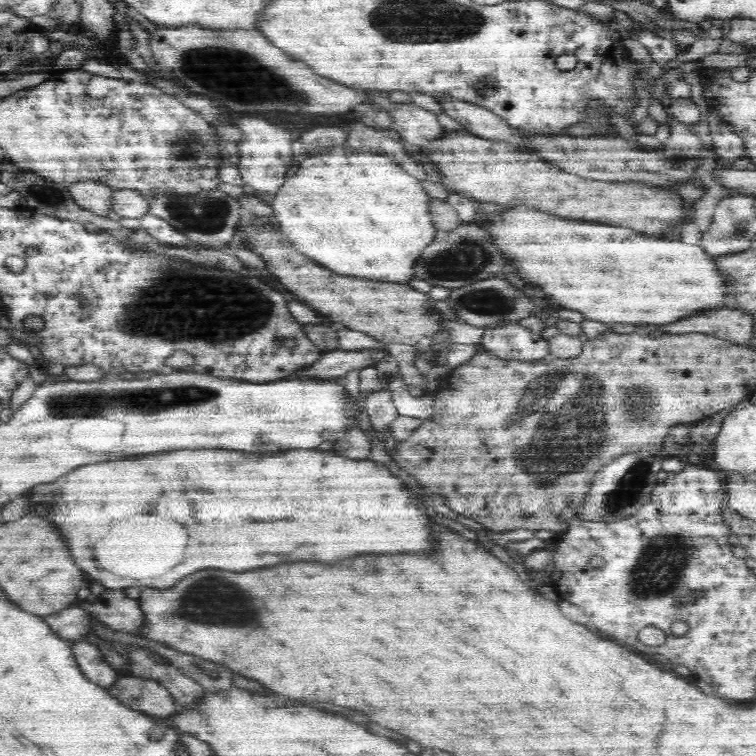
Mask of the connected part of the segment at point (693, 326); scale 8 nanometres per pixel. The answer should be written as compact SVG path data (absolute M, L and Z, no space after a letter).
M706 308L686 314L674 322L662 324L664 332L672 334L699 333L748 344L752 336L752 315L730 308Z

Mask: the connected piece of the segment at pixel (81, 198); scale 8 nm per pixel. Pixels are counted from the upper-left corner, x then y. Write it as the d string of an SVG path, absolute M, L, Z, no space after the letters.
M78 180L78 182L70 182L68 188L74 200L82 207L108 216L112 194L115 192L112 186L108 186L102 180Z

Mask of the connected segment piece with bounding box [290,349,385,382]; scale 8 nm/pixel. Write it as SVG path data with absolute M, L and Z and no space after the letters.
M334 349L325 351L316 362L300 367L290 378L298 382L316 382L321 380L340 380L349 370L365 368L384 358L385 351L365 349L346 351Z

